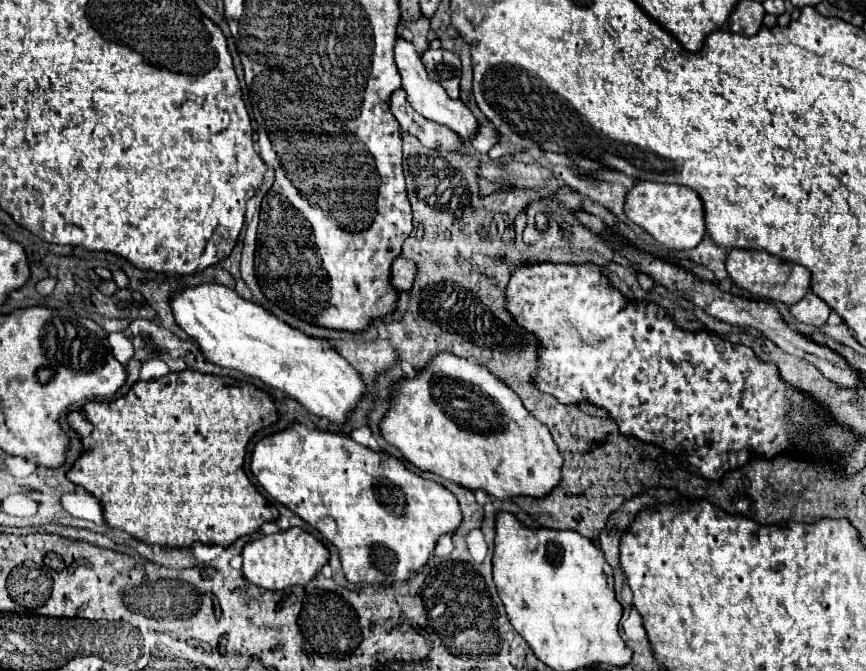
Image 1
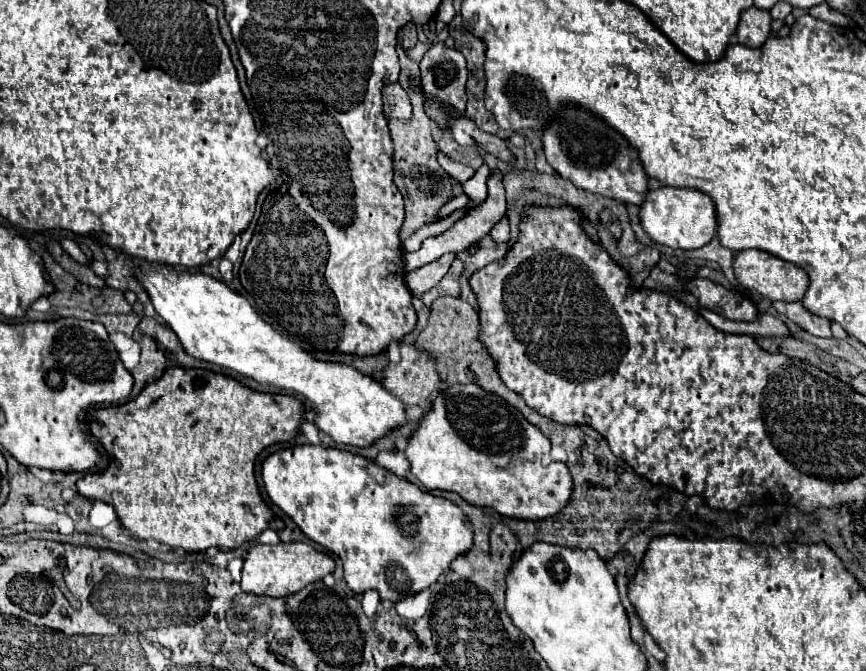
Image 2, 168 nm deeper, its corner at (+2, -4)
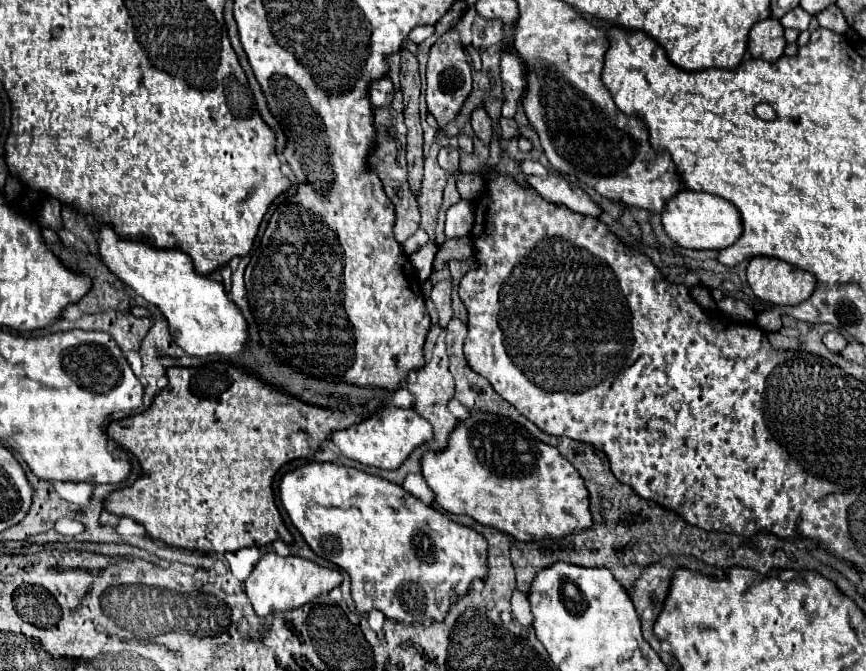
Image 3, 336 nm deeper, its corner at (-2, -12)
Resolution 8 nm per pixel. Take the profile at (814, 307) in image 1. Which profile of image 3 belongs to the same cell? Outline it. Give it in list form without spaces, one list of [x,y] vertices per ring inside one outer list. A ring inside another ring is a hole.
[[[827,332],[827,334],[823,336],[823,344],[825,344],[831,352],[841,352],[841,350],[845,348],[847,340],[845,340],[839,332]]]

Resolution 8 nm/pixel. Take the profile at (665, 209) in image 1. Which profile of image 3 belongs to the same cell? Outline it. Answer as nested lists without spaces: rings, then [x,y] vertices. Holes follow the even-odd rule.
[[[681,190],[667,202],[665,210],[661,212],[661,222],[665,234],[687,250],[723,250],[739,238],[743,228],[741,216],[733,204],[725,202],[719,196],[691,190]]]

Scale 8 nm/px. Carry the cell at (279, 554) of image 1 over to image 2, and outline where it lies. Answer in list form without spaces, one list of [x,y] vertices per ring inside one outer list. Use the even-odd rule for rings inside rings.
[[[279,542],[275,546],[255,544],[245,556],[241,588],[257,596],[289,596],[303,590],[311,582],[323,580],[333,570],[335,570],[333,558],[323,552],[317,552],[309,544],[301,544],[301,542],[289,542],[289,544]]]

